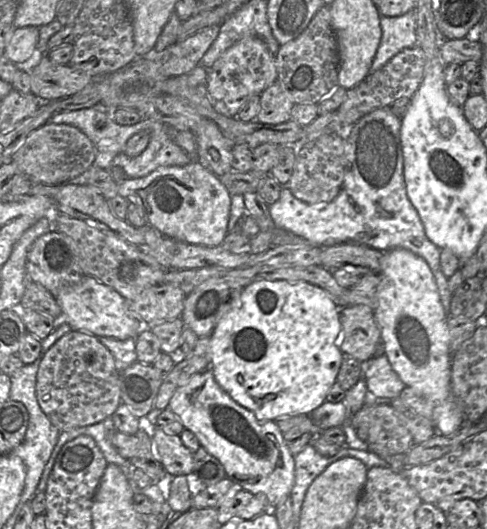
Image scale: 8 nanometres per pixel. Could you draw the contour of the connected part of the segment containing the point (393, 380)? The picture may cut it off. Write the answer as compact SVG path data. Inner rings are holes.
M386 355L361 362L361 377L367 384L365 405L390 404L406 387Z

